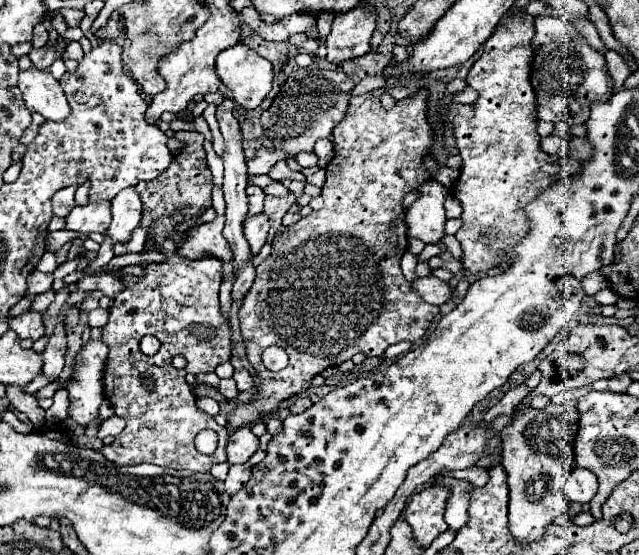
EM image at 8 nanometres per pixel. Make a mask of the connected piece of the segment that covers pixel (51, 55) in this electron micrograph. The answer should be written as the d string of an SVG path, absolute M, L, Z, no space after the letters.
M58 44L52 46L42 46L42 48L32 48L32 52L28 54L32 64L36 68L50 68L54 64L54 60L58 58Z

